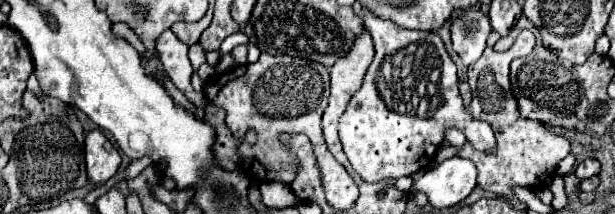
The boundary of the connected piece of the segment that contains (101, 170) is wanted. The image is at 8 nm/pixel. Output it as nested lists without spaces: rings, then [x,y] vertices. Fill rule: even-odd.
[[[91,130],[85,134],[85,160],[87,174],[93,184],[105,184],[121,166],[117,146],[101,130]]]

